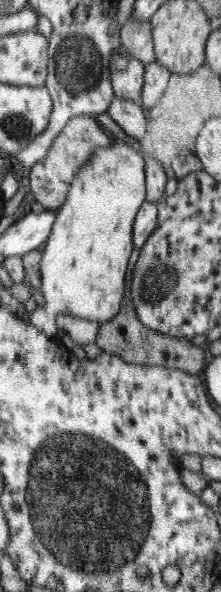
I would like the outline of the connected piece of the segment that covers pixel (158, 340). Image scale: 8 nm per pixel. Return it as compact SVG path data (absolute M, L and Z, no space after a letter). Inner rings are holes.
M134 248L132 250L128 262L129 265L126 266L125 293L121 301L119 315L115 316L113 320L107 320L107 322L99 324L99 336L97 336L95 343L97 347L103 350L103 353L107 352L108 354L118 356L125 362L131 362L135 365L179 367L181 371L200 375L199 371L203 369L203 363L205 363L205 353L201 351L202 346L197 347L193 351L193 345L189 343L188 338L184 338L183 341L173 341L173 337L167 335L167 333L157 333L153 329L147 329L147 326L143 325L140 320L138 311L135 309L135 305L133 305L133 300L131 300L131 273L135 269L140 255L140 249ZM171 363L177 363L177 365L171 365Z

